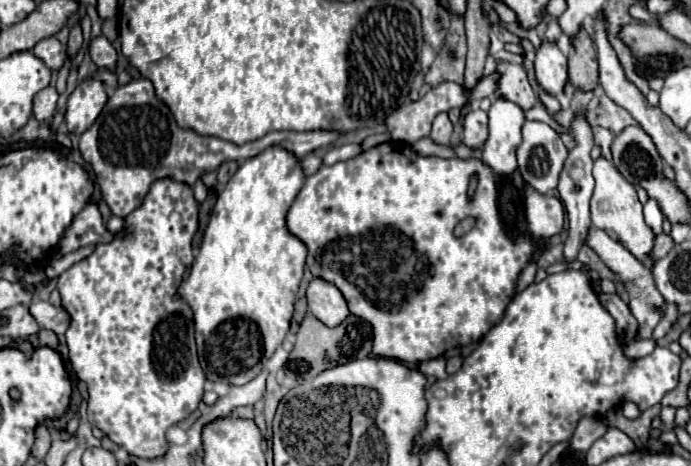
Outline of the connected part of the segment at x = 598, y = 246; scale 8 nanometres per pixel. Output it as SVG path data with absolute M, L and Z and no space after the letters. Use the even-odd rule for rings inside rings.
M590 227L588 229L588 235L586 235L586 245L590 249L594 249L594 253L606 263L606 267L616 275L616 279L622 281L622 285L626 287L626 291L630 295L630 311L638 319L638 325L640 325L638 337L640 339L648 339L652 335L654 327L658 325L658 321L664 317L664 311L666 311L666 301L660 295L660 291L656 289L656 285L654 285L652 271L642 261L638 261L624 245L620 245L618 241L612 241L608 237L608 233L602 231L602 229Z

